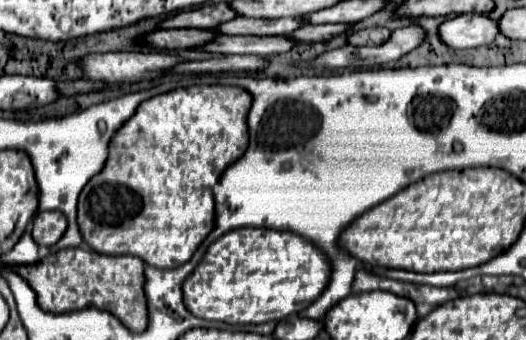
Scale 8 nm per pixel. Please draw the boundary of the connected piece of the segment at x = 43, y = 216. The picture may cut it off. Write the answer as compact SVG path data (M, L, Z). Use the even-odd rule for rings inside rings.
M41 211L33 219L31 235L37 245L51 247L61 239L65 229L67 229L65 215L61 215L59 211Z

